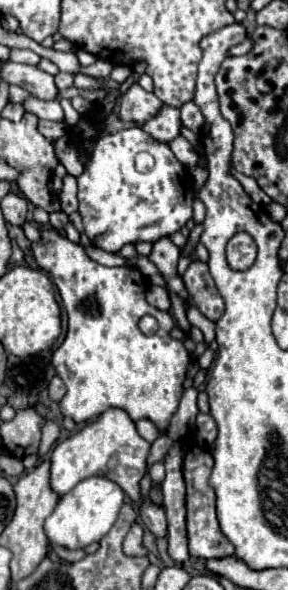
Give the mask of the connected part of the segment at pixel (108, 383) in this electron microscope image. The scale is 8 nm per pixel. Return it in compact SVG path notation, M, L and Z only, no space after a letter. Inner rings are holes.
M41 229L41 237L43 239L39 243L33 243L35 261L53 277L53 283L57 285L69 315L67 337L53 353L53 367L67 387L67 393L59 403L61 413L65 417L71 417L75 423L85 423L115 407L127 411L133 421L149 419L157 425L159 431L165 431L183 395L185 371L191 361L183 341L169 337L169 331L175 325L171 313L159 311L145 301L145 279L139 271L131 271L127 267L103 267L91 261L81 245L71 243L67 237L59 235L53 229ZM143 315L153 315L159 319L159 329L155 335L143 335L139 331L137 323Z

